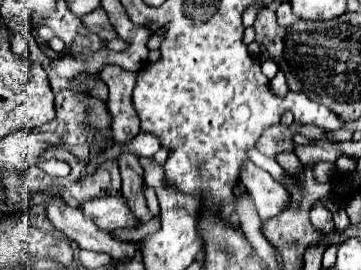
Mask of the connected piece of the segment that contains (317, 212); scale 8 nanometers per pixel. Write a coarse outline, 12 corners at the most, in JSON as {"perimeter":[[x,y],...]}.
{"perimeter":[[321,202],[311,209],[311,223],[323,233],[333,231],[333,215]]}

